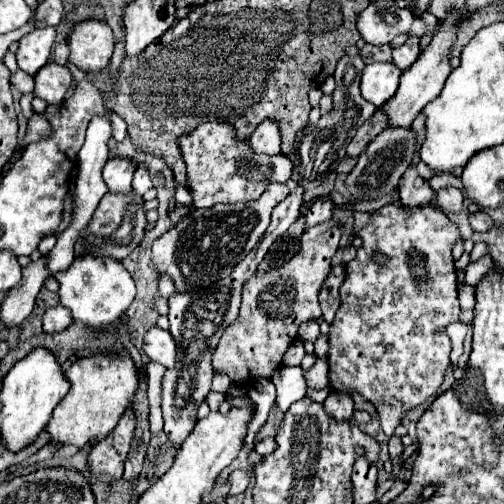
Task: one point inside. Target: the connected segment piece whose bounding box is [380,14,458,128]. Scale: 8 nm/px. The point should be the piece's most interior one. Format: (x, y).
(422, 82)

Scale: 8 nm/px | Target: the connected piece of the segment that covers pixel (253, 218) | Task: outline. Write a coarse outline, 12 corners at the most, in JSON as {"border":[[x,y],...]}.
{"border":[[288,196],[190,210],[152,246],[158,276],[196,292],[228,276]]}

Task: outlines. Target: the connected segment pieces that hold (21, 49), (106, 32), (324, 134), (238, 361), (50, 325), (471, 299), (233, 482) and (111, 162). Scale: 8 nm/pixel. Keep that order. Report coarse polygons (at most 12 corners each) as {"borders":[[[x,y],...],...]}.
{"borders":[[[56,28],[22,36],[18,66],[34,76],[50,62]],[[84,20],[68,40],[70,62],[88,74],[112,58],[106,22]],[[342,56],[334,108],[300,130],[292,180],[314,190],[346,156],[356,128],[376,112],[364,102],[364,62]],[[342,228],[302,234],[282,268],[244,284],[212,368],[248,388],[272,378],[318,292]],[[68,308],[44,312],[42,330],[62,332],[72,324]],[[464,286],[460,308],[468,310],[476,304],[476,288]],[[234,470],[228,476],[228,496],[242,494],[248,488],[250,474]],[[108,158],[102,176],[110,192],[130,194],[136,166]]]}

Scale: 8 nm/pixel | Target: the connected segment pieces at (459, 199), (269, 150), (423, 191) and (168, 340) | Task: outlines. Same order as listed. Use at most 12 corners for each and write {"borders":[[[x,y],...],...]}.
{"borders":[[[458,188],[438,190],[436,202],[446,214],[460,214],[464,196]],[[264,120],[248,140],[256,154],[280,154],[280,130]],[[408,168],[400,178],[404,208],[430,204],[434,190]],[[150,328],[144,352],[152,362],[176,366],[176,342],[168,330]]]}

